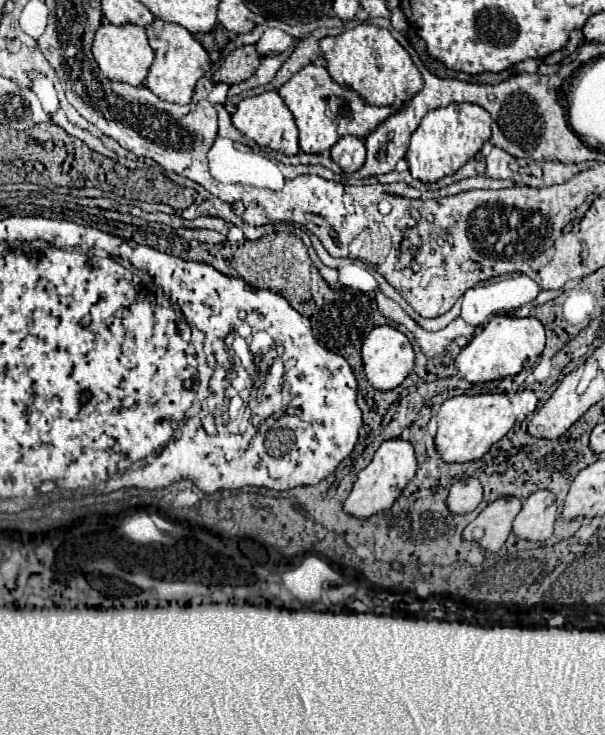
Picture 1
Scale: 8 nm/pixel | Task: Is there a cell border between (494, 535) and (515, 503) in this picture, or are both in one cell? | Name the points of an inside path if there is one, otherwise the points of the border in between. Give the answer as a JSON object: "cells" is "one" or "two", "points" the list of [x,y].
{"cells":"one","points":[[506,519]]}

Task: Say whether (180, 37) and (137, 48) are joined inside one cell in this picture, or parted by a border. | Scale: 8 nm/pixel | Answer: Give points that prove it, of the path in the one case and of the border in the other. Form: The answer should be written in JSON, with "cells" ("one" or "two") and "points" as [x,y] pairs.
{"cells":"two","points":[[143,85],[143,82],[145,81],[145,78],[148,74],[149,66],[151,66],[154,60],[154,52],[151,46],[149,46],[145,27]]}

